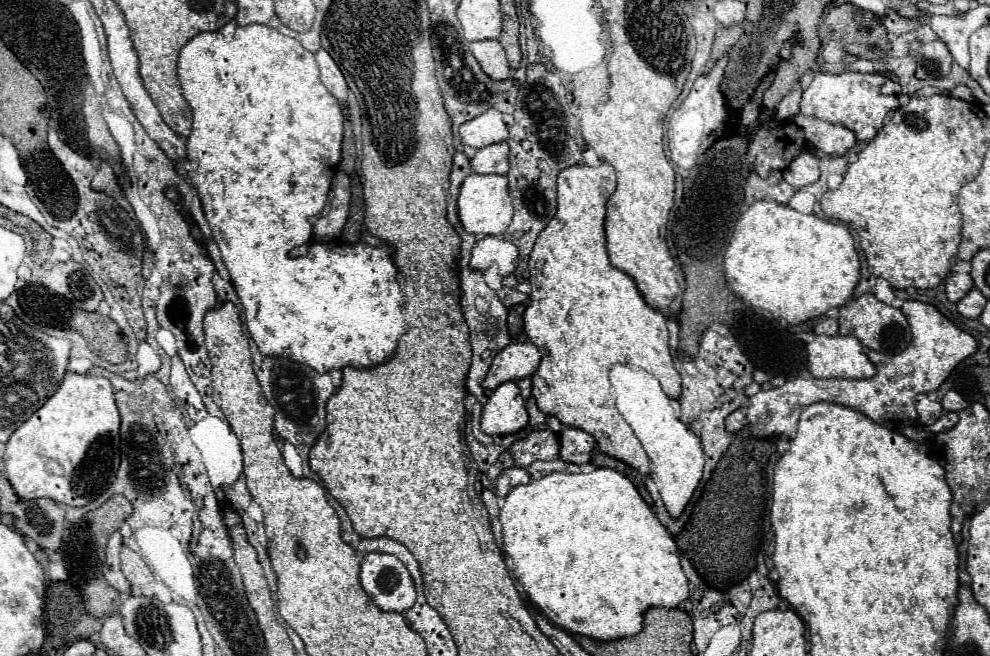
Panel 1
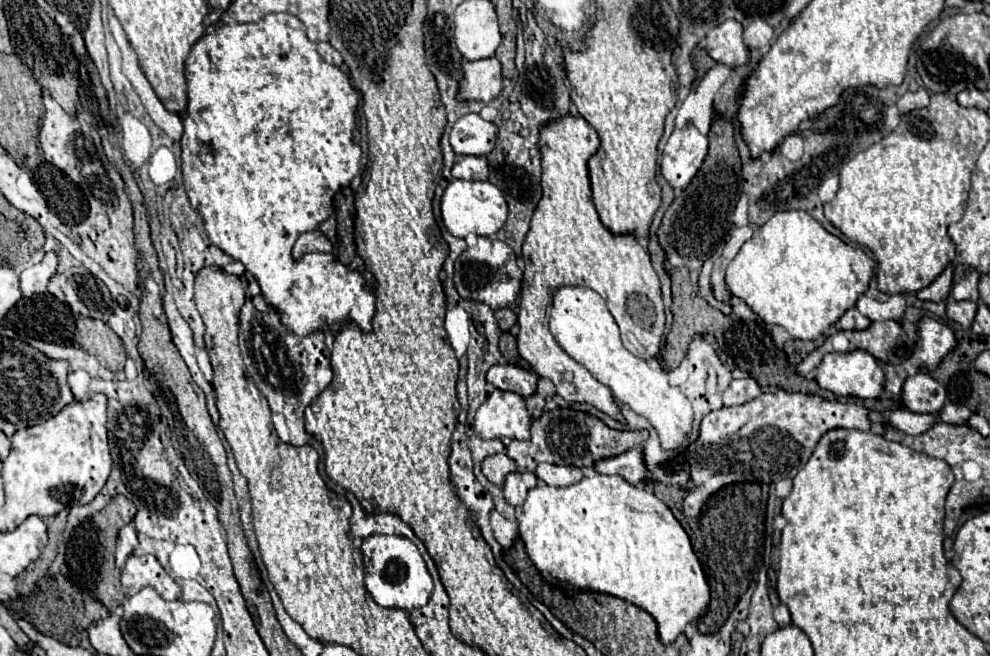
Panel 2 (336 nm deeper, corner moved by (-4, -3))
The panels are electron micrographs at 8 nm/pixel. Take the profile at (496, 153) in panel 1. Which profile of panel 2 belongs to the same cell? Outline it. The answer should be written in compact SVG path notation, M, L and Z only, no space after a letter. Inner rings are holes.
M458 156L452 166L452 176L460 180L486 180L488 166L484 156Z

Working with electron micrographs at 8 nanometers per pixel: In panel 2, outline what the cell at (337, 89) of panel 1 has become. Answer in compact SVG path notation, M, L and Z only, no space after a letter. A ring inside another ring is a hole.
M318 42L318 54L320 54L326 62L330 62L330 64L336 64L336 66L342 64L340 52L334 50L334 48L330 46L330 42Z

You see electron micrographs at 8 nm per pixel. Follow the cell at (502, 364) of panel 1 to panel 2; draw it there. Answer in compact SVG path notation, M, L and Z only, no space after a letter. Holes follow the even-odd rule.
M496 364L488 370L488 382L500 390L516 392L524 398L536 392L536 376L528 370L522 370L514 364Z

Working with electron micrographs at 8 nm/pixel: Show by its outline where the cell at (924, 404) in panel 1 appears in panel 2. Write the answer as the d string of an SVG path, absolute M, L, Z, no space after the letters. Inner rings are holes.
M916 372L908 376L902 386L902 404L918 414L938 412L944 406L946 390L930 374Z

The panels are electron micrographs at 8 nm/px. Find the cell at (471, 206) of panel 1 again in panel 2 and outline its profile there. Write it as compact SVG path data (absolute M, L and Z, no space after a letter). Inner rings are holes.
M452 180L442 194L440 212L442 212L442 222L444 222L446 230L456 238L466 238L468 234L494 236L502 228L502 224L506 222L508 206L506 206L502 192L494 184L490 184L488 180L486 182Z

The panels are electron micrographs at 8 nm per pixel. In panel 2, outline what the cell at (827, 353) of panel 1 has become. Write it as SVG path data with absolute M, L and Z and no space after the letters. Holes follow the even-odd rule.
M852 350L852 352L830 352L824 356L822 364L816 370L816 382L820 388L834 392L836 396L856 396L856 398L880 398L884 390L884 370L878 366L876 358L866 350Z

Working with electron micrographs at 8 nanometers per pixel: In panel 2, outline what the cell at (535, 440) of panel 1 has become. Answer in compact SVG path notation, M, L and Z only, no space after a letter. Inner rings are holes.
M556 408L544 412L532 422L530 432L532 438L528 442L512 440L506 448L506 454L518 464L518 472L534 472L540 462L594 468L598 460L618 456L630 448L642 446L648 440L648 430L612 430L596 416L572 408Z

